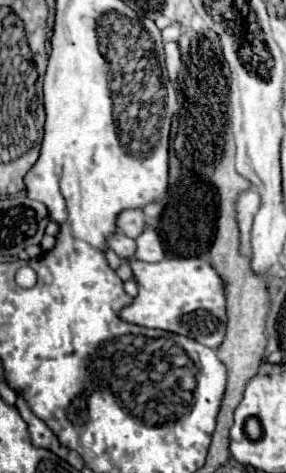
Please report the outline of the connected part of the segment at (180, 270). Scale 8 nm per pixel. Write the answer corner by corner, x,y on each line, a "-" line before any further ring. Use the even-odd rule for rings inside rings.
200,257
188,259
164,259
158,263
132,261
134,279
138,283
138,295
118,315
126,323
134,323
148,329
162,329
190,337
206,347
216,349
224,339
226,309
224,309
224,283

